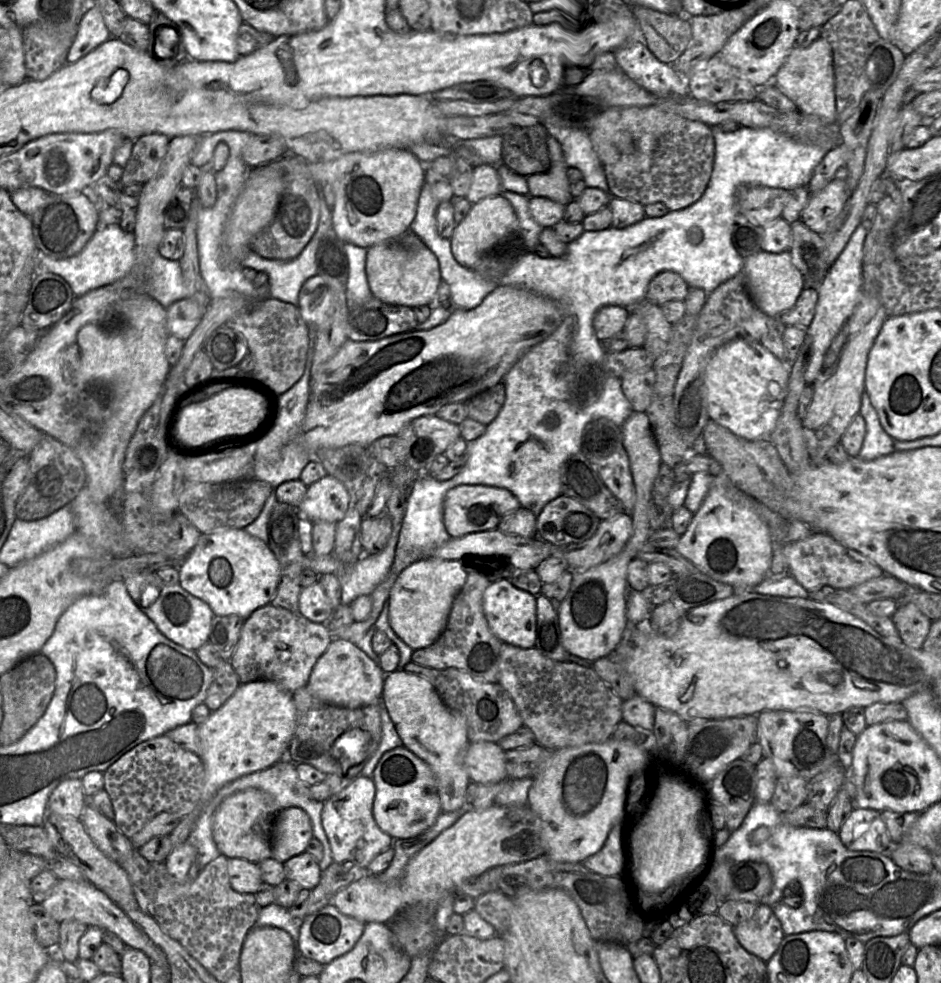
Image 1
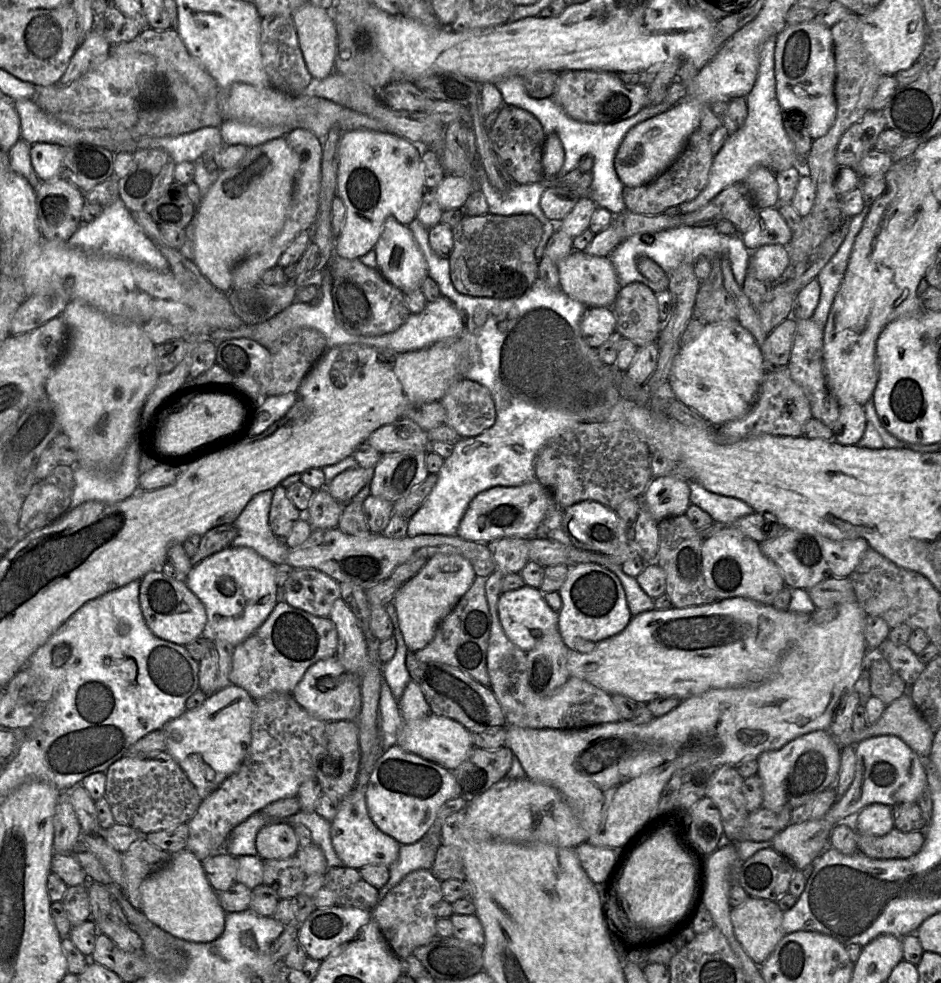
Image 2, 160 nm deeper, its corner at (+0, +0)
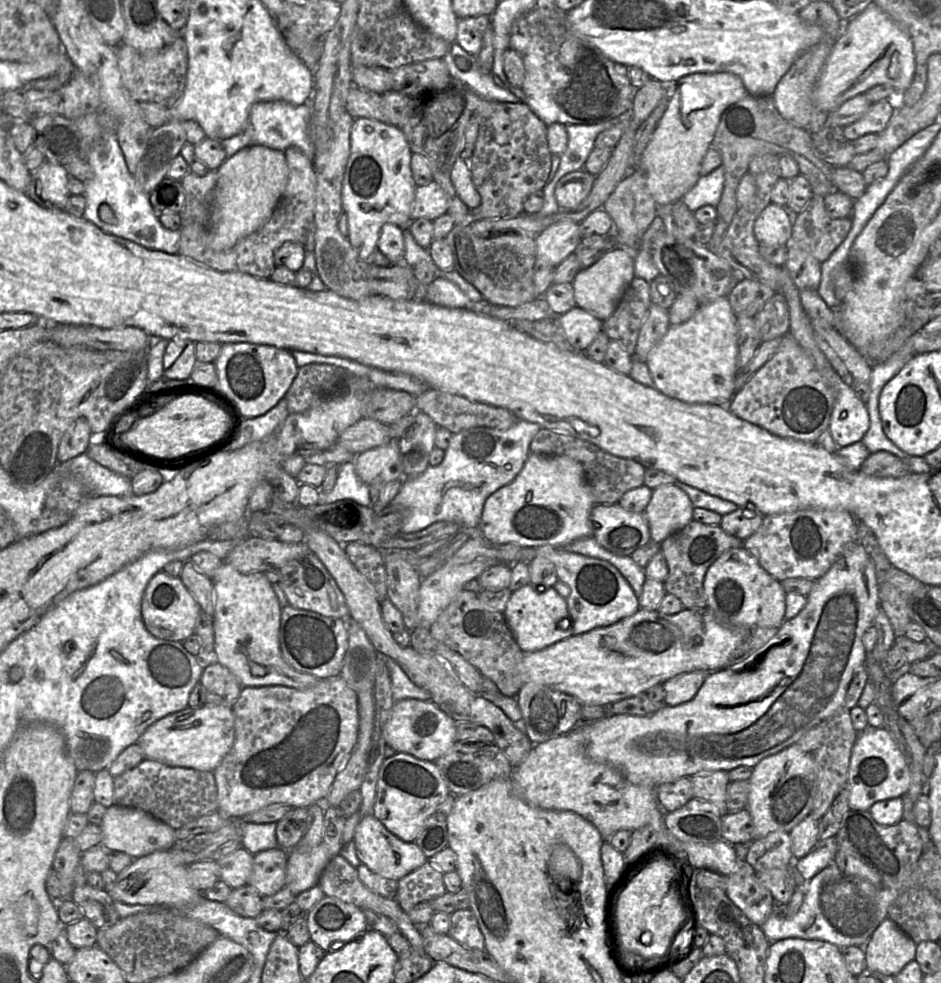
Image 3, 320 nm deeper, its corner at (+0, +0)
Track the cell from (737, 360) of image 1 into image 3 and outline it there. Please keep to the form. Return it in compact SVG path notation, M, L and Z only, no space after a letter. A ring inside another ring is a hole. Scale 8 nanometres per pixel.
M727 297L699 306L686 322L670 325L660 342L649 353L645 363L654 387L664 395L690 404L727 405L735 394L734 379L738 372L737 315Z

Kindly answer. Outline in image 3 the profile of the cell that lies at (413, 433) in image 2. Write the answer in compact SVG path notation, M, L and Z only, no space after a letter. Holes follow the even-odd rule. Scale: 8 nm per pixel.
M362 418L340 435L337 444L357 455L392 440L394 439L390 436L389 425L374 419Z

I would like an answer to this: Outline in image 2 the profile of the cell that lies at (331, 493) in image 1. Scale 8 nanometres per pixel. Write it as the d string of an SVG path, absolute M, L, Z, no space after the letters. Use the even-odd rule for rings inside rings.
M351 468L339 473L325 488L340 504L346 504L365 486L369 485L373 469Z

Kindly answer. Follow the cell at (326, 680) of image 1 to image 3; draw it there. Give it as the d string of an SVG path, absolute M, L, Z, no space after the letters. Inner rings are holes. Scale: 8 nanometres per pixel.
M224 562L214 576L215 613L213 616L215 661L228 668L243 687L280 685L305 690L317 684L315 676L296 671L282 657L279 645L279 629L282 607L272 583L264 572L242 573Z

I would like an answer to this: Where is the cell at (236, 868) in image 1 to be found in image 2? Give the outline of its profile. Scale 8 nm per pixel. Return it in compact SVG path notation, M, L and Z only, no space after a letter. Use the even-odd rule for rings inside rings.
M218 853L202 862L209 884L216 892L226 891L237 883L237 858L228 853Z

